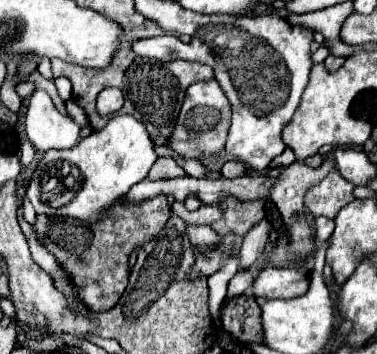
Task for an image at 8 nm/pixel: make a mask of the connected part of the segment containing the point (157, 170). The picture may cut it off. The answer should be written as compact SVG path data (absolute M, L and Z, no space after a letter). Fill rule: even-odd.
M159 157L148 173L151 179L169 179L174 176L186 176L186 173L174 159L165 157Z

